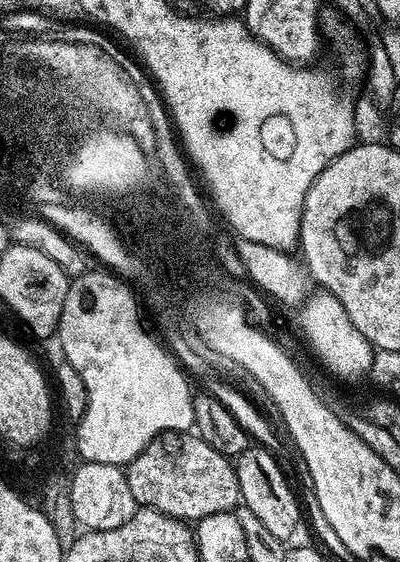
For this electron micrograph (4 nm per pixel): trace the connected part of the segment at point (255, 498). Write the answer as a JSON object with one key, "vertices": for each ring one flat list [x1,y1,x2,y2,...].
{"vertices":[[251,445,247,447,244,453,236,456,234,472,238,478,238,493,241,506,250,511,252,517,256,517,256,521,260,521,260,525,264,525,264,529,268,531,271,538,277,541,286,541,286,538,298,527,298,503,294,500,294,491,290,488,290,483,286,480,286,475,282,472,281,465,274,459,276,459,275,452,267,450,263,446]]}

